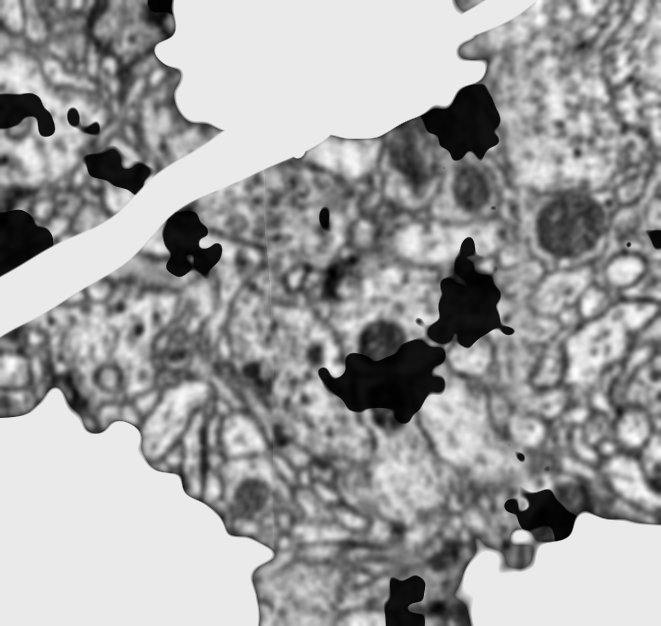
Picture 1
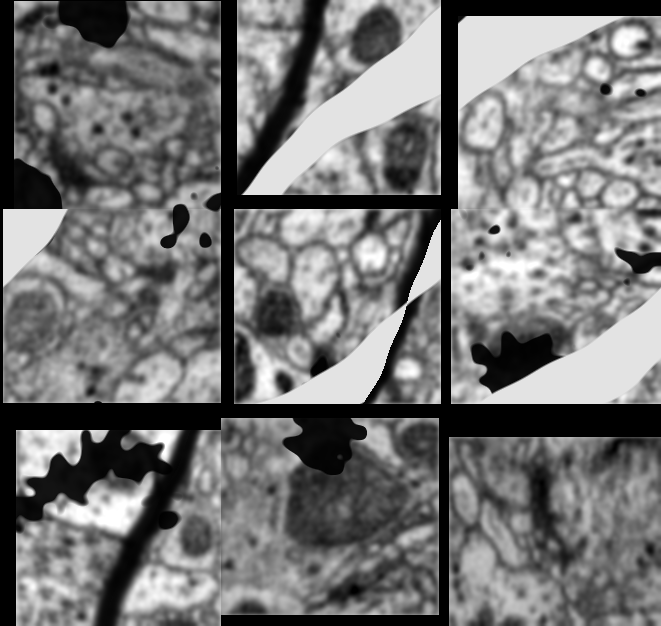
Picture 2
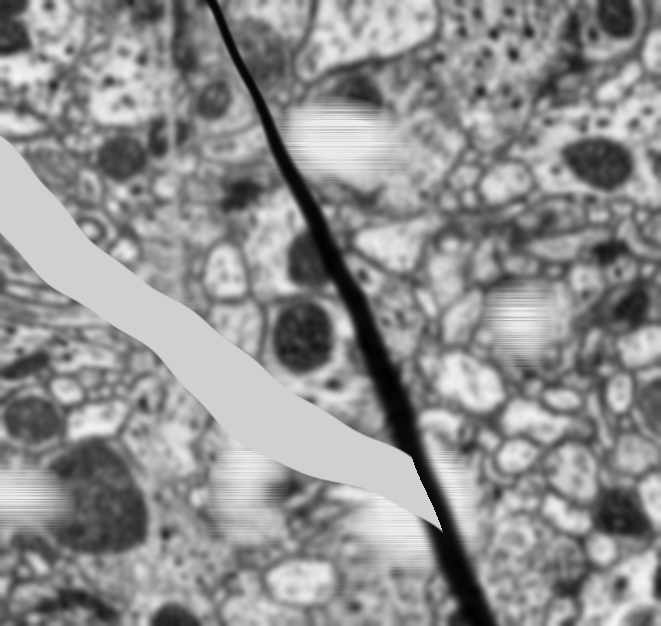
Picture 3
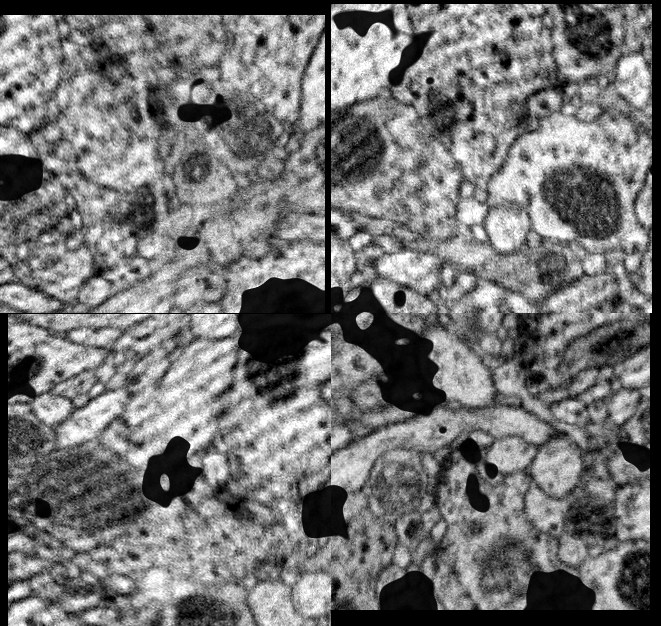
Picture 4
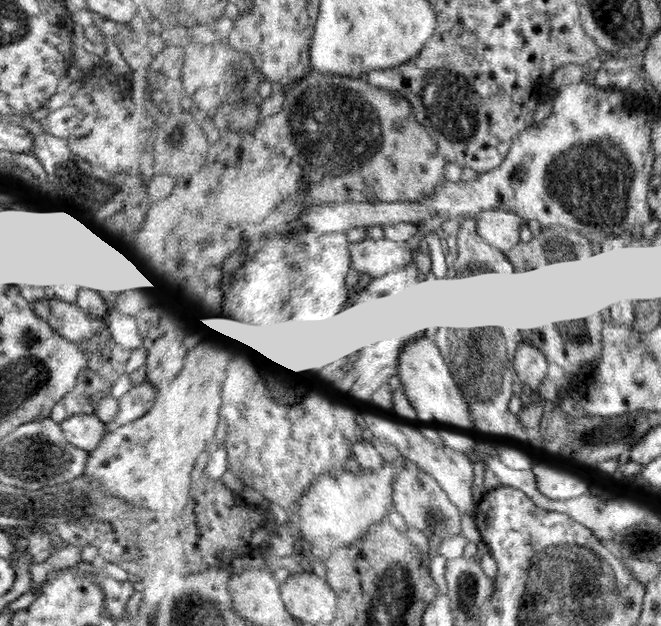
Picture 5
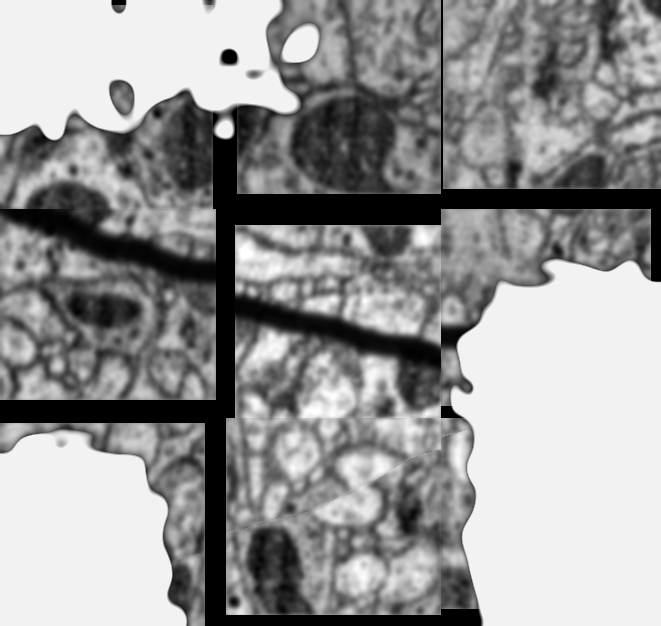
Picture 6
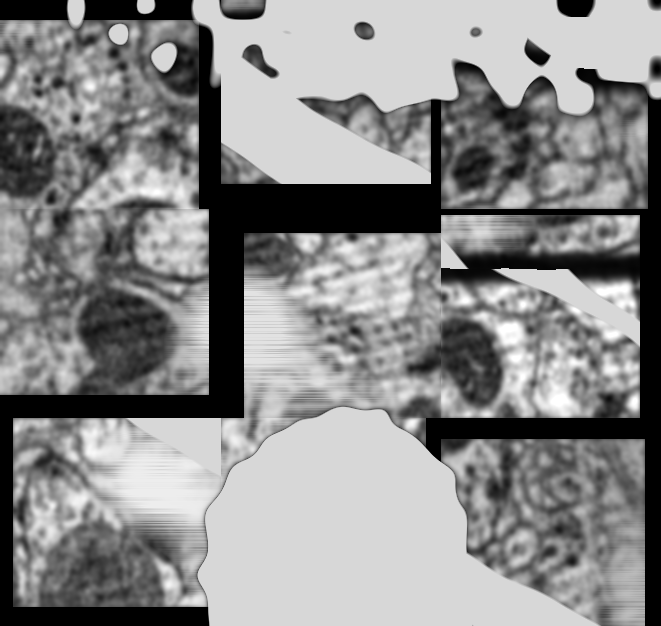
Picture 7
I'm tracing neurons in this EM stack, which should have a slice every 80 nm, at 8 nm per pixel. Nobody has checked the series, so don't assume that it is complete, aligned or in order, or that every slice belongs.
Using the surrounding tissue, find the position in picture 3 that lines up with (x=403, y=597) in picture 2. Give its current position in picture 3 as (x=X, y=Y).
(x=41, y=617)

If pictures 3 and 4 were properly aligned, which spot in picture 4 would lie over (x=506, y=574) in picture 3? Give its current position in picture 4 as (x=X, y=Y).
(x=483, y=565)

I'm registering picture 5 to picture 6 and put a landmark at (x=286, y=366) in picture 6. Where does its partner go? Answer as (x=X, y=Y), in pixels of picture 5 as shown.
(x=413, y=408)

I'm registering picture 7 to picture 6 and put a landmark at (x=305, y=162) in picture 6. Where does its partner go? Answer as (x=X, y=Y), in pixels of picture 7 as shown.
(x=168, y=353)

